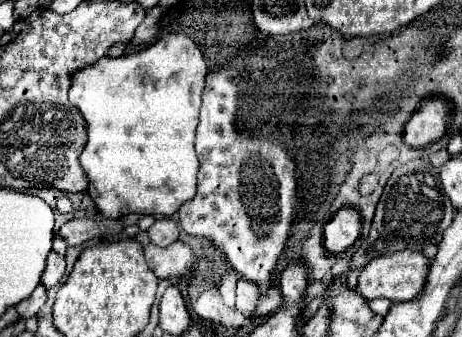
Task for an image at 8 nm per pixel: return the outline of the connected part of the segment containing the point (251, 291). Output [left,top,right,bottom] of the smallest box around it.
[237,279,259,317]

